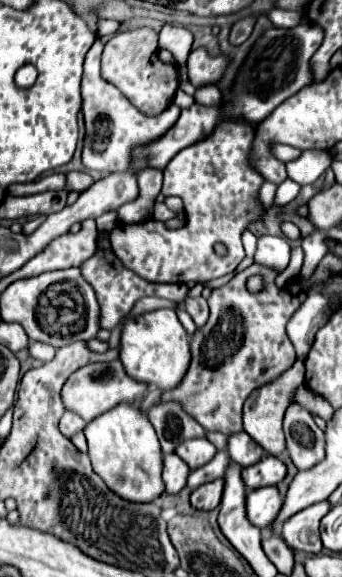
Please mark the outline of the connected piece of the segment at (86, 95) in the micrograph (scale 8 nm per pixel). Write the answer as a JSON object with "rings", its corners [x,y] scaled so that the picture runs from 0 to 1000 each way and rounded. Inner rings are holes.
{"rings":[[[284,68],[272,81],[260,85],[249,109],[243,109],[243,140],[237,140],[237,189],[249,199],[249,258],[243,258],[243,286],[272,296],[360,296],[377,286],[383,255],[389,251],[424,251],[482,231],[518,206],[529,189],[500,179],[477,196],[453,203],[418,199],[406,189],[395,189],[377,172],[336,154],[325,144],[295,137],[295,92],[301,75]]]}

